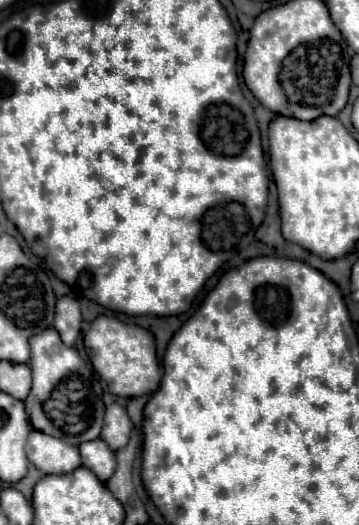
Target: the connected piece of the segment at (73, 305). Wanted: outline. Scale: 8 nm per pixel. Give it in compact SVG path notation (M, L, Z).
M61 296L55 304L55 320L53 328L61 334L65 346L73 346L81 332L81 310L79 302L71 296Z

